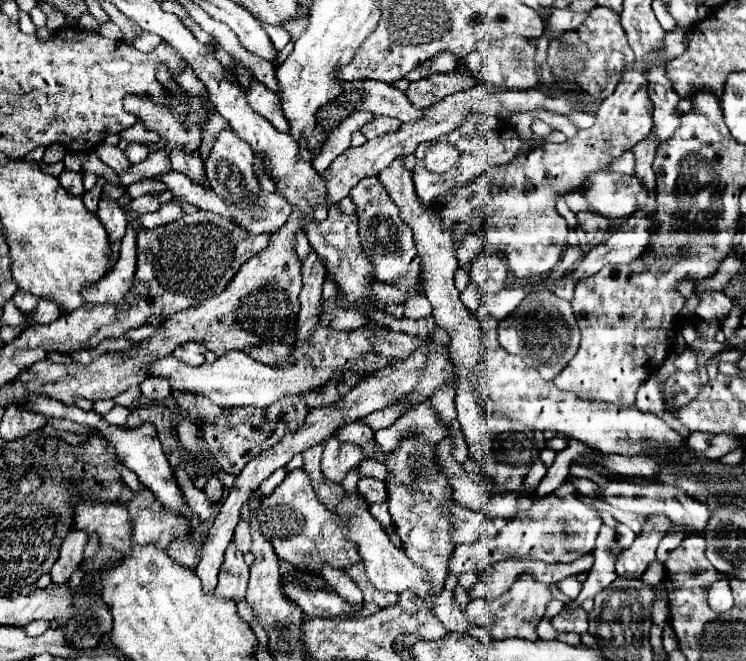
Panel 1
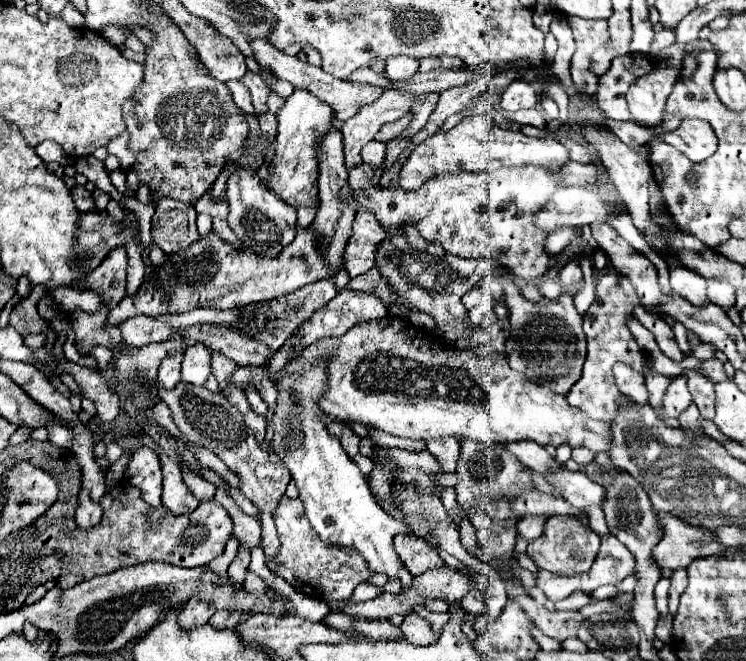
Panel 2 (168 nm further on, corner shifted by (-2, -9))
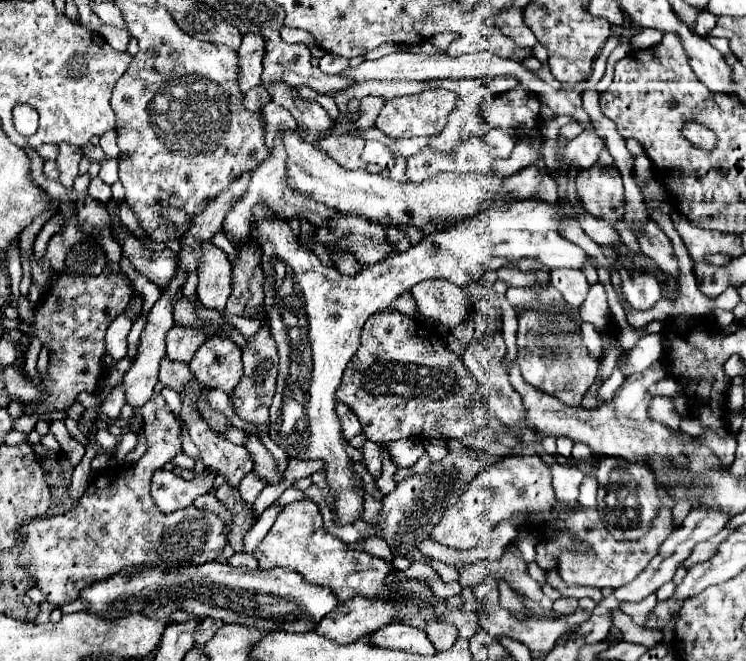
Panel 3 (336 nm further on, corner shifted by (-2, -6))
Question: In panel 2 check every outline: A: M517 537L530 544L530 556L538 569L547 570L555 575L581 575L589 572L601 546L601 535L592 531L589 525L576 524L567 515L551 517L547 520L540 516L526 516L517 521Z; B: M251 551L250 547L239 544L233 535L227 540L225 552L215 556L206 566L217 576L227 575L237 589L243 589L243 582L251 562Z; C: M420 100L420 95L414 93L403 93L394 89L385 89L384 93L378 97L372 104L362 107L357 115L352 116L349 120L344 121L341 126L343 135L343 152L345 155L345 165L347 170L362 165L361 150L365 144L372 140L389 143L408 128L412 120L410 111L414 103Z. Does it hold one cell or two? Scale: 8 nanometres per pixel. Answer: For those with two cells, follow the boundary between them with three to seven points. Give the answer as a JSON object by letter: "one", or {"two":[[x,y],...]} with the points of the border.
{"A":{"two":[[548,520],[545,532],[529,543]]},"B":{"two":[[239,544],[235,556],[226,569],[227,574]]},"C":{"two":[[410,112],[407,111],[401,117],[384,123],[375,133],[375,138]]}}

